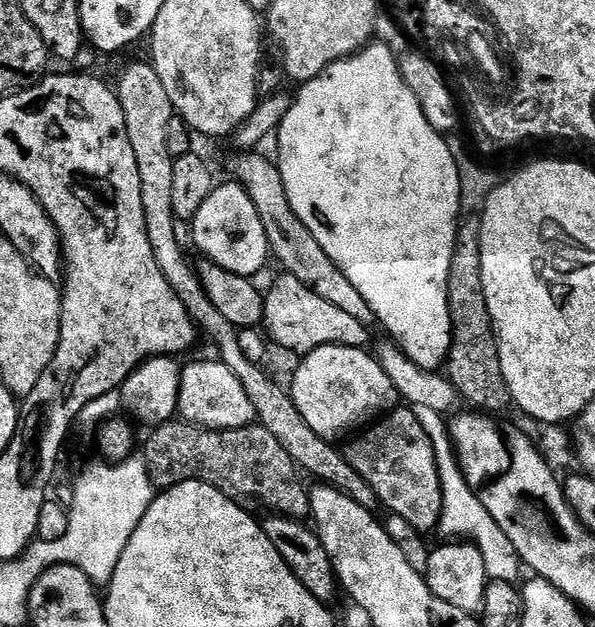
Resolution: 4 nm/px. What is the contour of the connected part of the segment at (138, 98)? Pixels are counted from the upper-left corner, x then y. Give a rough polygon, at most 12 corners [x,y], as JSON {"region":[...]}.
{"region":[[150,61],[113,89],[141,175],[153,260],[304,475],[381,506],[290,389],[241,353],[239,330],[187,263],[167,146],[175,105]]}

